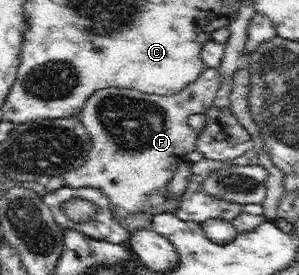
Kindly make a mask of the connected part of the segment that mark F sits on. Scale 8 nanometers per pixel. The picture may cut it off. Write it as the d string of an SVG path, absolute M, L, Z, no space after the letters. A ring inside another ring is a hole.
M205 67L196 81L178 93L165 96L126 88L94 91L78 115L90 135L92 149L78 169L62 176L65 185L100 189L118 223L130 214L173 213L180 208L180 199L172 199L166 190L178 165L196 150L198 138L198 132L188 123L188 116L206 112L220 85L222 75L218 68Z

